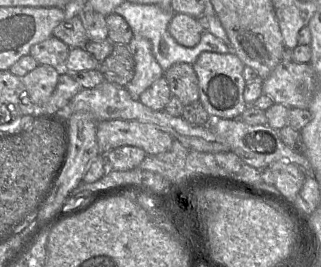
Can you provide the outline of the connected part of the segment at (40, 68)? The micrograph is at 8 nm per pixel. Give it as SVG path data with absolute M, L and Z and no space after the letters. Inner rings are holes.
M38 64L37 67L21 77L29 93L29 97L37 109L50 97L56 88L61 71L63 71L63 69Z

